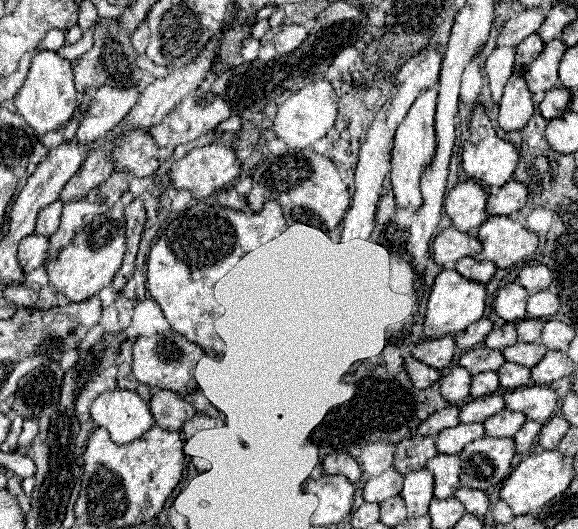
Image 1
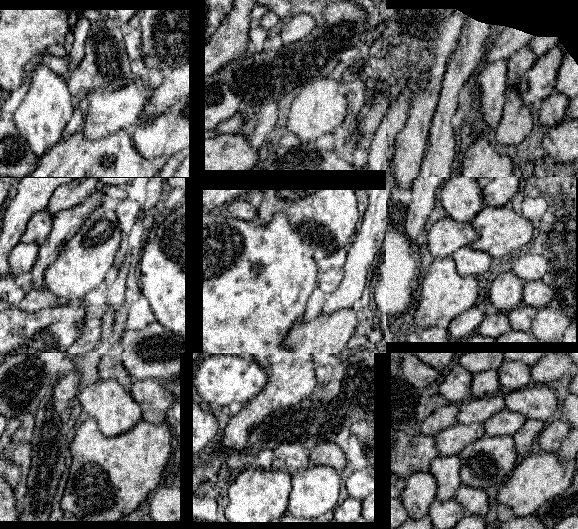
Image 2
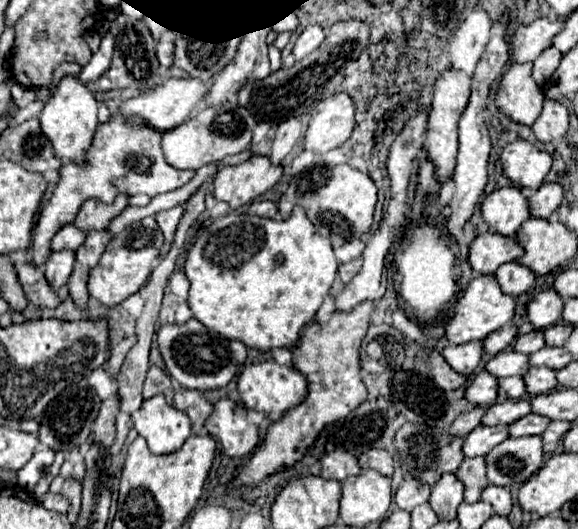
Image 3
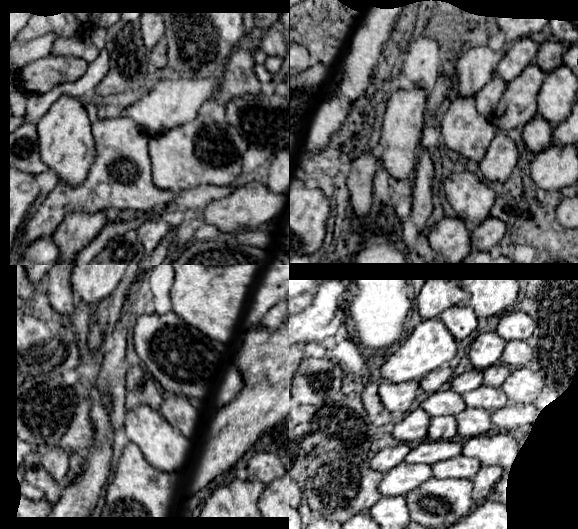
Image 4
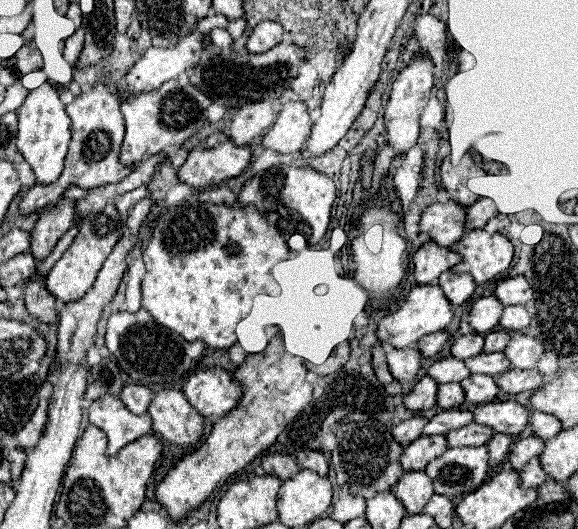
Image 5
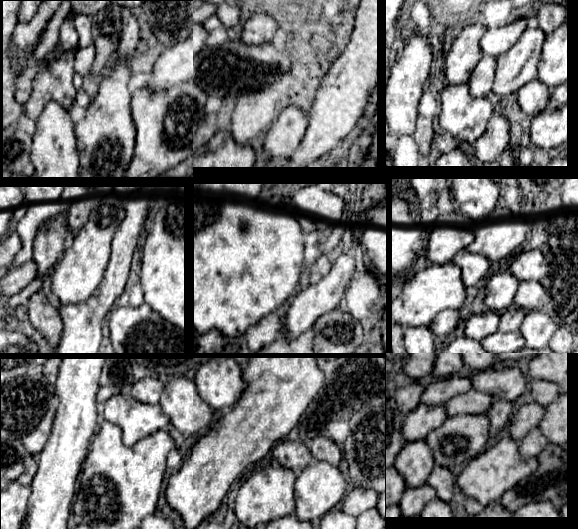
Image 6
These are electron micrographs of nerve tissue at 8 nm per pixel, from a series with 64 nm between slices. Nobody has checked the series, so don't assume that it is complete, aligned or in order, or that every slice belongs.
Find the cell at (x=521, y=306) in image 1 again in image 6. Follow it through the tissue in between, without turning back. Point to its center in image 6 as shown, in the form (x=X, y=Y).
(x=501, y=292)

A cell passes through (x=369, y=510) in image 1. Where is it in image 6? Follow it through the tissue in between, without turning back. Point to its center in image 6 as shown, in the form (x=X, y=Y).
(x=335, y=527)

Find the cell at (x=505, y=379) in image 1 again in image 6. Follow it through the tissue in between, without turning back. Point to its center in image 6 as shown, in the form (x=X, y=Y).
(x=478, y=354)

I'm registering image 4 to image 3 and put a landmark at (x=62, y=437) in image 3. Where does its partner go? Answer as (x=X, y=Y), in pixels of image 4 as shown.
(x=41, y=428)

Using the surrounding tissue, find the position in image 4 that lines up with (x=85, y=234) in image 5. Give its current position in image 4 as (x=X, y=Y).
(x=106, y=255)

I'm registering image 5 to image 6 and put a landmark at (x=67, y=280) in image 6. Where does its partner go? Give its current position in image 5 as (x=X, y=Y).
(x=64, y=277)

